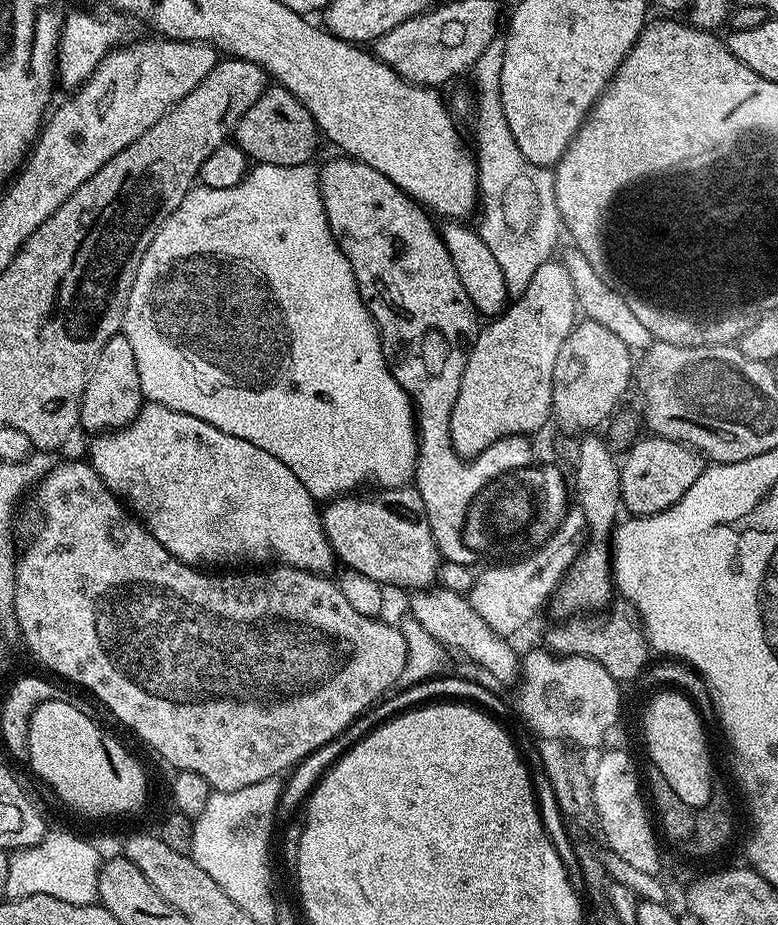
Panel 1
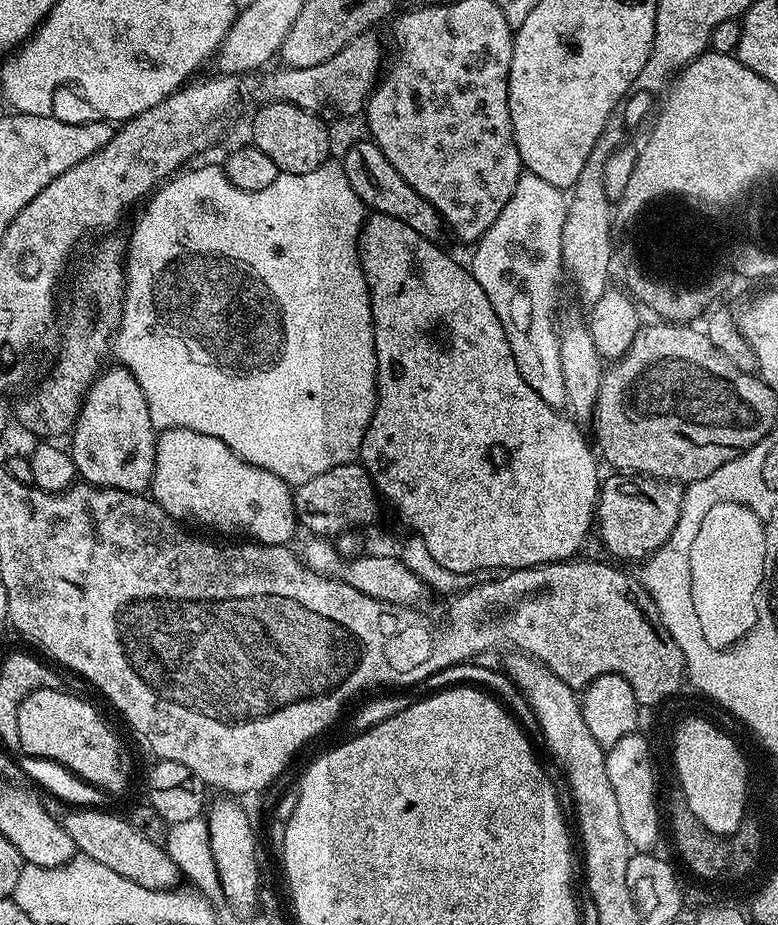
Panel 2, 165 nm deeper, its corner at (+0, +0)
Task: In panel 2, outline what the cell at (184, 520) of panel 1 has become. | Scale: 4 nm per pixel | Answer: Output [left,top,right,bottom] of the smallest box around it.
[150,428,298,544]

